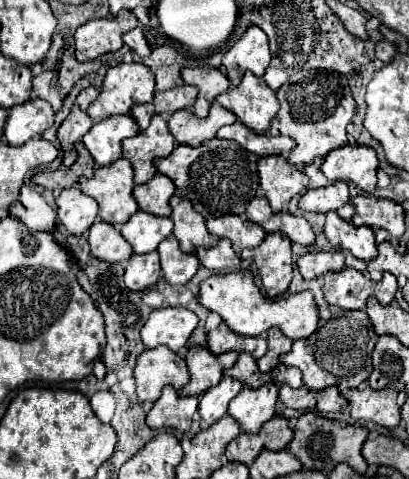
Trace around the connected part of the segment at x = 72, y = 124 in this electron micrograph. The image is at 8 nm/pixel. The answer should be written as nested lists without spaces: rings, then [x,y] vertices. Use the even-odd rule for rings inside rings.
[[[84,90],[80,92],[78,100],[74,102],[72,106],[72,112],[70,116],[60,124],[58,128],[58,140],[62,144],[62,150],[64,150],[64,160],[62,164],[66,168],[70,168],[74,162],[76,162],[76,148],[74,144],[88,132],[88,128],[92,126],[92,120],[86,112],[86,108],[90,106],[90,102],[96,98],[96,94],[90,94],[90,90]]]

